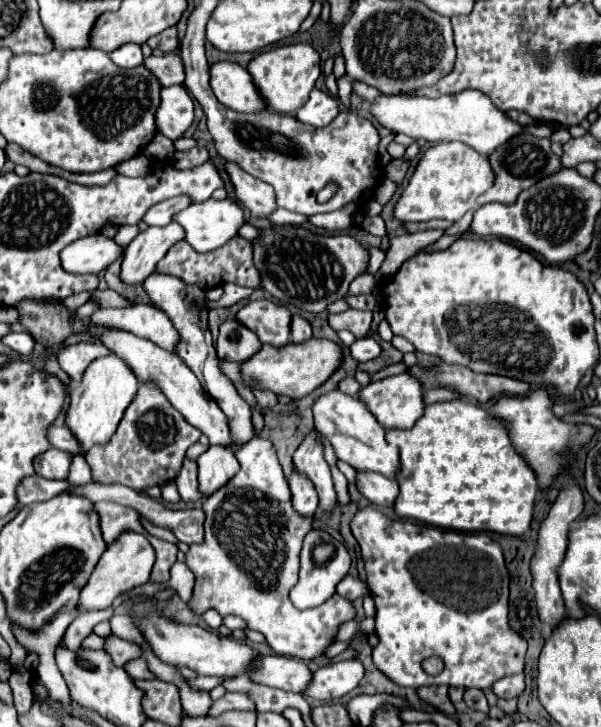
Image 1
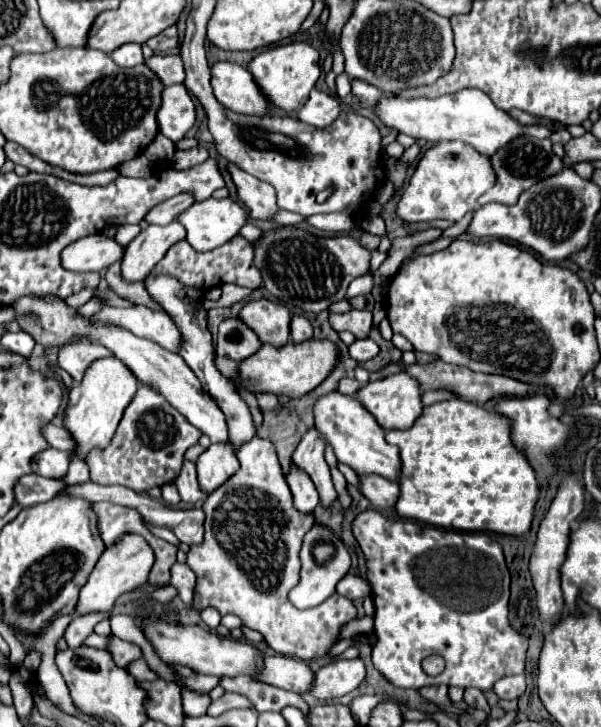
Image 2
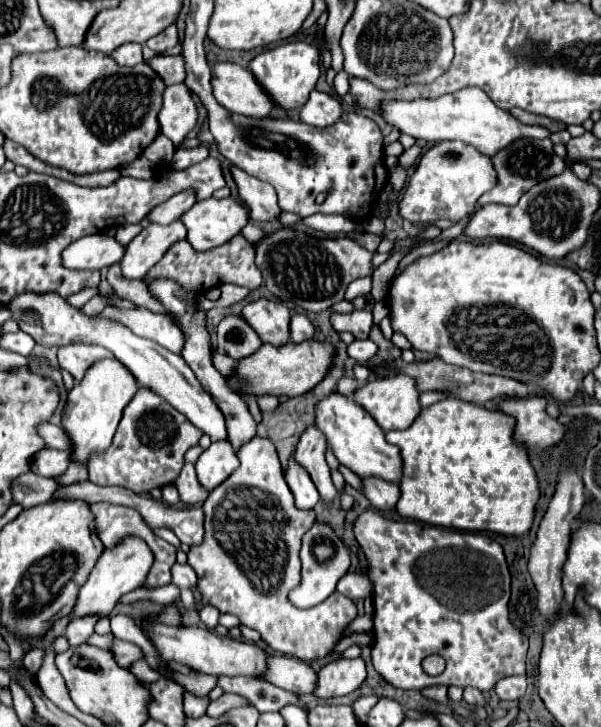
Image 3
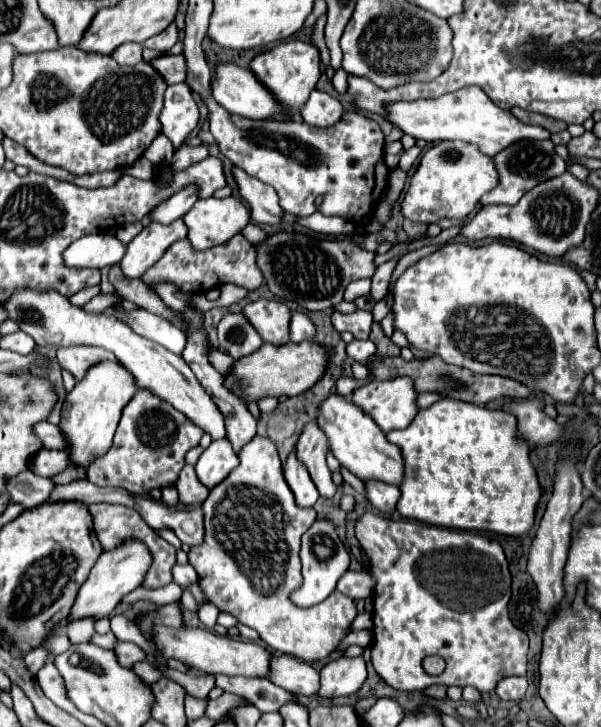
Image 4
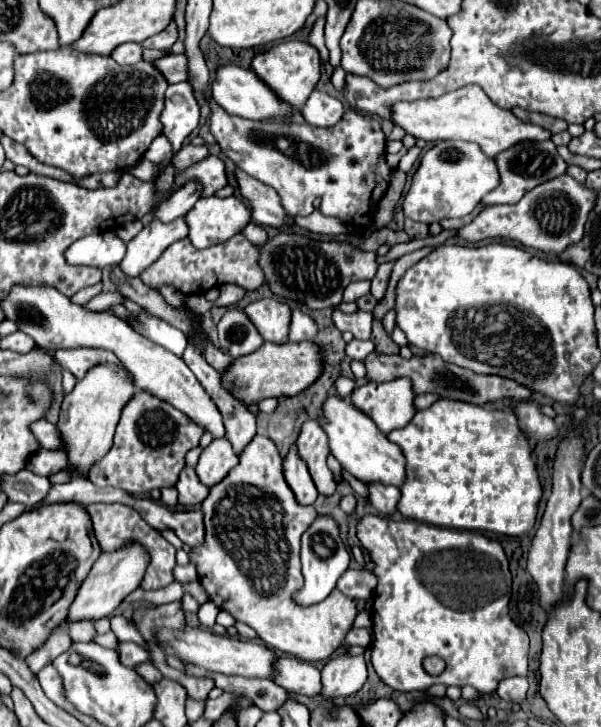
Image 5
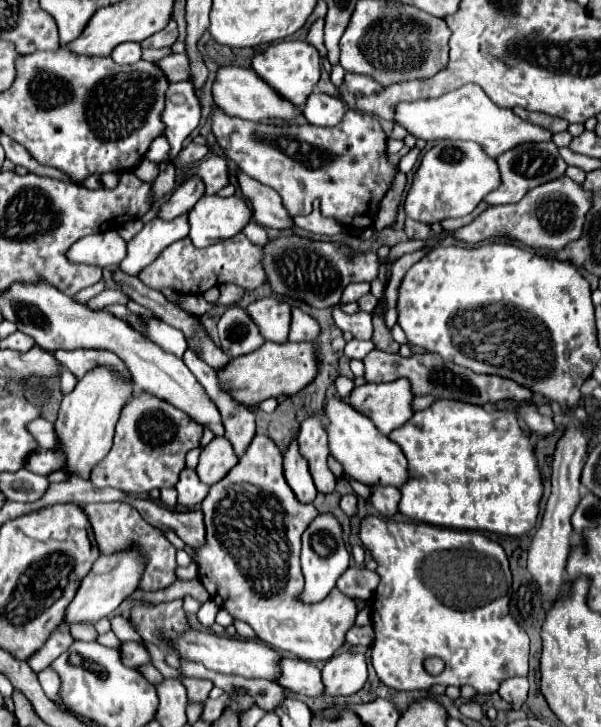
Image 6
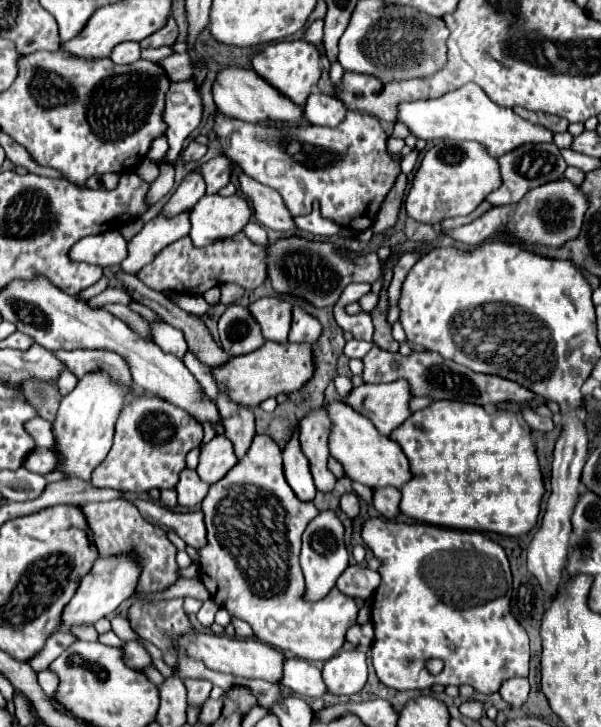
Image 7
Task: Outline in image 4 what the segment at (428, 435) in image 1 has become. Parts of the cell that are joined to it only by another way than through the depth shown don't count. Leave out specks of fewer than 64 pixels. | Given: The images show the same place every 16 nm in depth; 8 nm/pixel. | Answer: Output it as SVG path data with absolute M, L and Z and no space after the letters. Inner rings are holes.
M444 398L430 408L420 410L408 428L392 430L386 438L402 450L406 464L406 474L400 484L402 496L396 506L400 516L442 528L496 532L504 536L522 536L532 528L542 490L528 456L528 444L520 444L520 440L516 440L514 416L500 414L498 410L492 412L462 400Z

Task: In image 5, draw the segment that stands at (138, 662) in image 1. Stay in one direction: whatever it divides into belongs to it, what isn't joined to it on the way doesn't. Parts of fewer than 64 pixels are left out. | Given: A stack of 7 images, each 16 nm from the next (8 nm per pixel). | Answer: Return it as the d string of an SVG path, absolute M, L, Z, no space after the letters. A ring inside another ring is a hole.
M142 662L142 664L136 664L136 674L140 674L146 682L150 682L150 684L156 684L156 680L160 680L162 678L162 674L160 674L160 670L156 668L156 666L152 666L150 662Z

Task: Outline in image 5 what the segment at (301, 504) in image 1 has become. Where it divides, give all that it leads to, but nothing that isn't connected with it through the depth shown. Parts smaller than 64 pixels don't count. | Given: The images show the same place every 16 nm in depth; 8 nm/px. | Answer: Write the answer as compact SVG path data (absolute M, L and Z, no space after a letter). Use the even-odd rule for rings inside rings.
M296 446L288 452L284 460L284 476L288 486L292 488L296 502L302 506L312 506L318 498L316 486L312 484L312 478L308 476L308 468L304 468L304 462L296 456Z

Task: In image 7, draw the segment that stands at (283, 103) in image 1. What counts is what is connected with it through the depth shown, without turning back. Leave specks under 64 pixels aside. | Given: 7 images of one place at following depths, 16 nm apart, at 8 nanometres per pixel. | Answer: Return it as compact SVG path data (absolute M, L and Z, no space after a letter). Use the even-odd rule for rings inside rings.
M304 40L278 42L278 44L270 44L266 50L256 54L252 60L252 68L256 70L258 76L268 80L268 84L272 84L272 88L276 88L280 94L290 98L294 104L304 106L312 88L320 80L320 54L316 46Z

